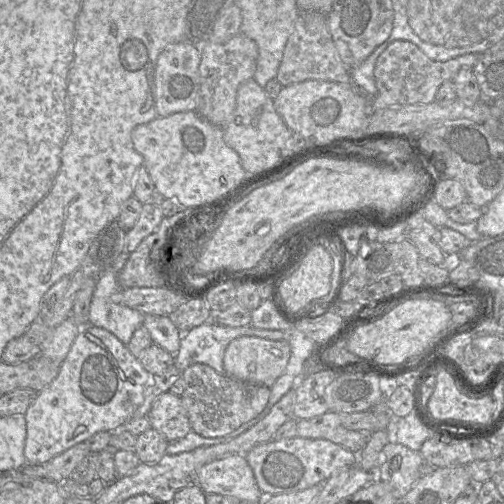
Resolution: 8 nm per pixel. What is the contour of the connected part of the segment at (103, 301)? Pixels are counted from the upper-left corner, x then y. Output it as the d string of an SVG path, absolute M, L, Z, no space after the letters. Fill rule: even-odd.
M122 251L114 263L98 278L88 314L89 325L109 331L126 346L134 331L142 325L145 315L130 307L112 302L111 296L120 290L118 274L131 253Z

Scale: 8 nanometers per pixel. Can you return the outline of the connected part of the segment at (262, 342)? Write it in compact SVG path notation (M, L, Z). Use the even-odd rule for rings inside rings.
M240 336L232 340L224 352L224 373L230 378L270 388L284 372L289 358L290 344L286 340Z

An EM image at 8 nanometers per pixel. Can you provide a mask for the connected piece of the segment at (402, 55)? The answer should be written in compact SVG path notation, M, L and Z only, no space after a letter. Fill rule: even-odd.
M396 40L390 43L377 58L374 78L377 93L370 99L371 110L391 106L431 103L435 100L440 85L453 80L462 67L472 68L479 59L480 53L470 53L455 57L445 62L430 59L417 45L407 40Z

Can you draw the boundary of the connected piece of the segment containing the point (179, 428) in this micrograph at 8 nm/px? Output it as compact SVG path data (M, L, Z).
M171 391L161 394L154 400L147 417L150 427L169 443L183 438L192 431L181 397Z

